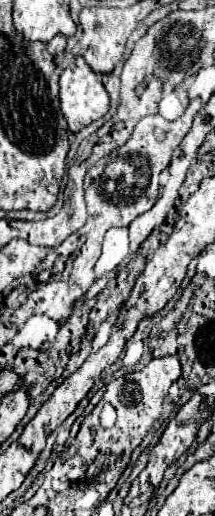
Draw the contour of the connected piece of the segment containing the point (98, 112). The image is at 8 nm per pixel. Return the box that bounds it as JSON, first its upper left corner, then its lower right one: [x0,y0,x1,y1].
[60,57,110,133]

